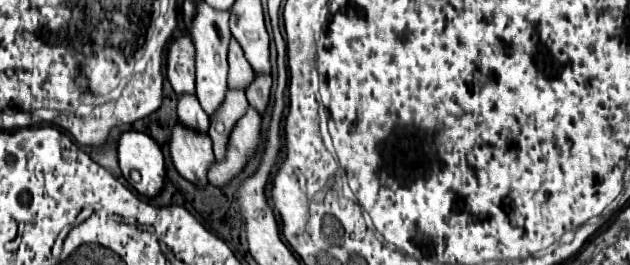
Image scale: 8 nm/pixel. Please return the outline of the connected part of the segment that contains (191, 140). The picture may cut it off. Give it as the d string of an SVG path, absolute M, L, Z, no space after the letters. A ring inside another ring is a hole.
M176 125L170 139L170 155L178 173L190 183L204 189L208 185L208 169L214 165L212 141L208 135L188 133L184 127Z

